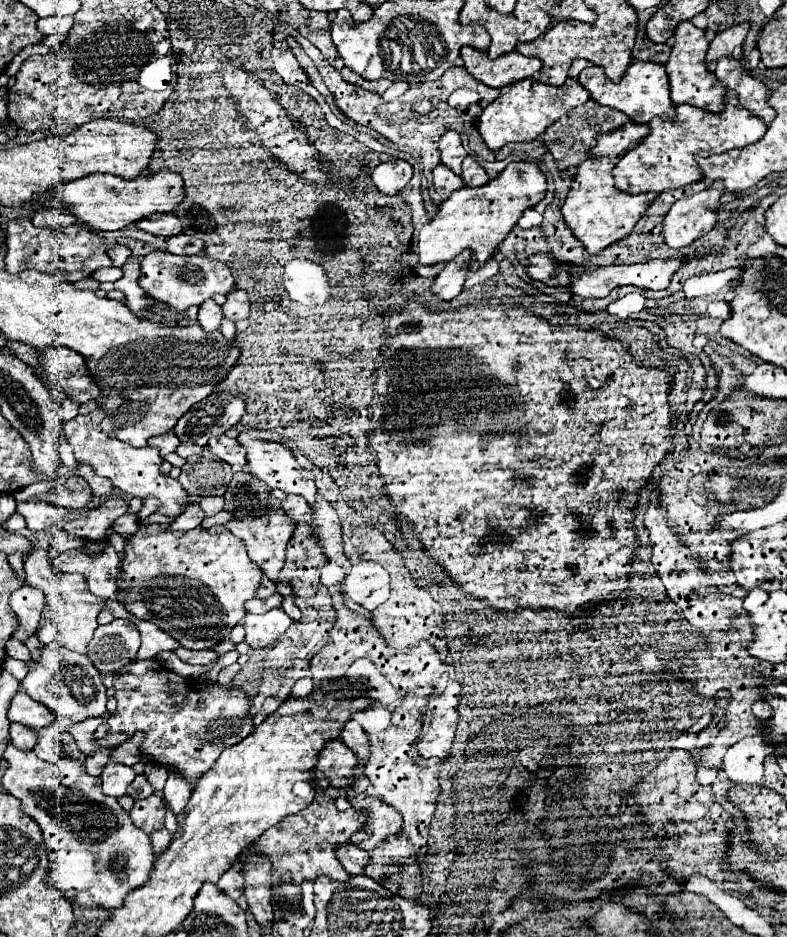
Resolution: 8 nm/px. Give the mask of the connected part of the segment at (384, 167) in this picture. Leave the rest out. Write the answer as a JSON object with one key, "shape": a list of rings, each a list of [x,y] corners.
{"shape":[[[390,159],[372,171],[372,181],[384,195],[396,195],[412,179],[412,165],[404,159]]]}

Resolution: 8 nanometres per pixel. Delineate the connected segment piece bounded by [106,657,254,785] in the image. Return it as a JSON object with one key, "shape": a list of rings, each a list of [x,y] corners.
{"shape":[[[154,657],[122,667],[114,677],[114,689],[118,707],[106,719],[110,733],[126,733],[132,737],[142,731],[146,737],[140,753],[164,765],[168,771],[180,773],[190,785],[196,785],[226,747],[240,743],[254,731],[250,701],[240,687],[218,683],[192,685],[190,679],[166,669]]]}

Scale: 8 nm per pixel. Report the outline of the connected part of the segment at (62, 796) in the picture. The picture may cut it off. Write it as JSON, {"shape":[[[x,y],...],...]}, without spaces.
{"shape":[[[10,741],[4,751],[4,759],[8,767],[2,777],[4,789],[22,801],[22,809],[34,817],[40,825],[48,857],[50,869],[46,873],[48,887],[56,889],[68,901],[80,907],[102,907],[116,909],[124,905],[124,899],[130,891],[146,885],[150,879],[150,871],[154,869],[154,851],[150,845],[150,837],[134,827],[128,813],[118,805],[114,797],[106,797],[102,793],[102,779],[92,777],[84,771],[84,765],[76,759],[60,759],[58,763],[48,763],[36,757],[32,751],[22,751],[14,747]]]}

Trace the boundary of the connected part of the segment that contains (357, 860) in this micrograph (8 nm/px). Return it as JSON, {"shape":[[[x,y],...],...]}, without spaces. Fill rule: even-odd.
{"shape":[[[346,843],[346,845],[338,845],[336,847],[336,857],[342,863],[342,867],[346,869],[346,873],[350,875],[358,875],[364,871],[366,865],[366,851],[362,851],[360,847]]]}

